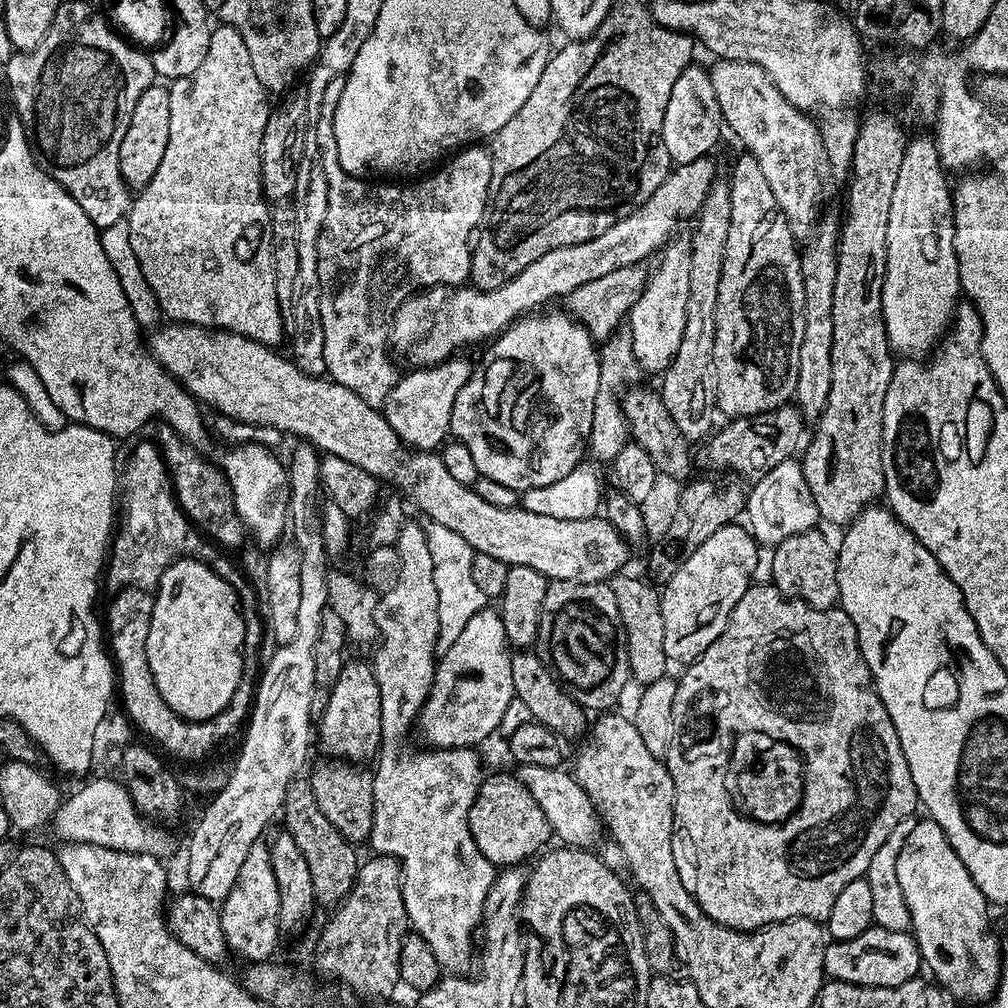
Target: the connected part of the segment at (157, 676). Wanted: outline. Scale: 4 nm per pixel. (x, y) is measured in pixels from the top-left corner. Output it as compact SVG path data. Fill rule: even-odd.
M187 558L173 559L172 563L160 575L160 584L154 590L150 634L146 634L146 662L150 662L150 674L154 674L154 686L158 686L158 694L162 698L162 702L166 702L166 706L170 706L170 710L174 710L174 714L178 714L183 720L203 722L214 718L222 710L226 710L230 698L234 698L234 694L238 690L238 682L244 673L245 651L246 617L240 610L240 603L236 597L235 590L232 589L232 585L225 582L222 578L218 578L218 574L214 574L211 566L203 564L200 560L189 560Z

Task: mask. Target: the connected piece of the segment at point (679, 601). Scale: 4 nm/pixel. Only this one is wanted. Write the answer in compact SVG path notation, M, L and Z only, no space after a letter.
M733 522L722 526L722 530L714 530L714 534L710 534L710 538L706 538L706 542L702 542L702 546L698 546L698 550L694 550L682 566L678 566L674 578L667 580L660 592L662 627L666 629L669 661L676 663L677 660L680 666L691 664L704 653L710 642L714 642L714 638L718 638L718 634L722 634L722 630L726 630L726 622L734 606L738 606L738 598L742 598L742 594L746 594L748 587L754 583L752 571L756 568L756 551L758 545L751 531L743 523Z

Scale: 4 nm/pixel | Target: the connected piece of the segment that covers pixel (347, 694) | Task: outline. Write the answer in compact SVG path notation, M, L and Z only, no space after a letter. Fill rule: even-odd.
M349 659L326 706L326 714L318 722L318 744L325 748L329 757L363 765L363 760L371 761L380 751L382 734L382 710L378 698L378 682L372 673L371 663Z

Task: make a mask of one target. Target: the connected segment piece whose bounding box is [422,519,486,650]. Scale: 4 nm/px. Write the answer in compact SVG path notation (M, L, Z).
M425 519L422 527L426 542L430 546L430 558L434 562L434 586L438 586L438 626L440 629L436 647L443 650L454 646L466 622L470 622L470 618L474 618L474 614L478 614L478 610L485 607L486 599L473 581L472 547L462 538L458 538L454 530L446 530L446 526L438 526L438 522L433 520Z

